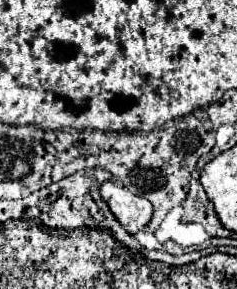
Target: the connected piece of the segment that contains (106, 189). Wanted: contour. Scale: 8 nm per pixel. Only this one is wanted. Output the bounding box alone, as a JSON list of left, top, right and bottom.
[100,181,152,235]

